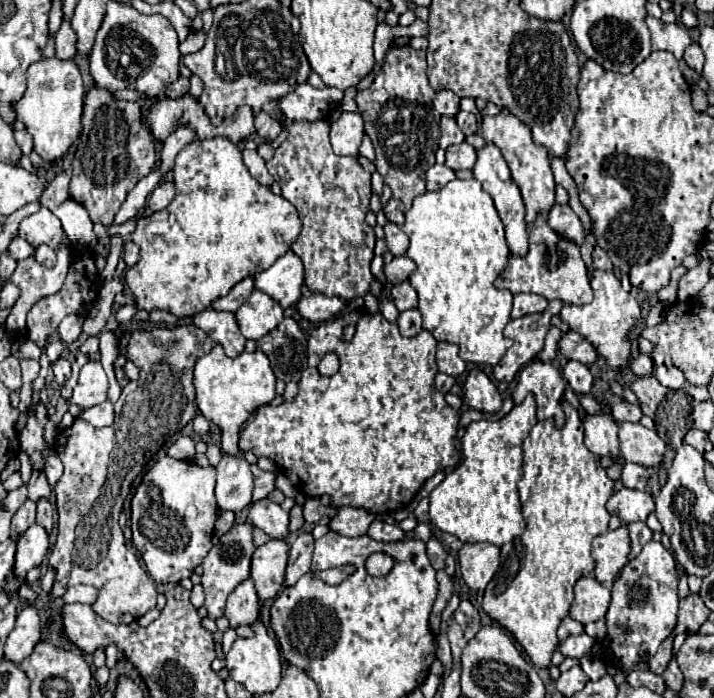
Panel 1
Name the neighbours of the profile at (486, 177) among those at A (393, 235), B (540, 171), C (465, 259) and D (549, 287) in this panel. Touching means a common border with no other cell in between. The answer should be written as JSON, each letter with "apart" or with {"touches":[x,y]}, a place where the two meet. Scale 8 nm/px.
{"A":"apart","B":{"touches":[511,178]},"C":{"touches":[496,211]},"D":{"touches":[528,244]}}

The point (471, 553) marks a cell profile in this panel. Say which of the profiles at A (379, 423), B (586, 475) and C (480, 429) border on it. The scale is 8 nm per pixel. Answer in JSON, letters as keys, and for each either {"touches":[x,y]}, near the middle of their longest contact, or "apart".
{"A":"apart","B":{"touches":[495,571]},"C":{"touches":[483,542]}}

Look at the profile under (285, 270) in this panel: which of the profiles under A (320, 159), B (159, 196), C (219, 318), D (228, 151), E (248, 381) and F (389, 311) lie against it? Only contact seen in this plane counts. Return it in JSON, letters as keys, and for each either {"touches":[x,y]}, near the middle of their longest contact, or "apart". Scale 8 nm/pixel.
{"A":{"touches":[301,262]},"B":"apart","C":"apart","D":{"touches":[272,264]},"E":"apart","F":"apart"}

